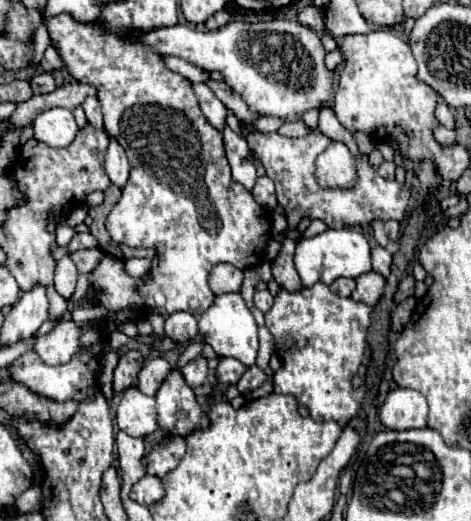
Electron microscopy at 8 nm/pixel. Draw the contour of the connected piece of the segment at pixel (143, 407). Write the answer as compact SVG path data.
M137 387L125 389L117 409L117 425L131 437L145 437L153 433L157 429L155 397L143 395Z

